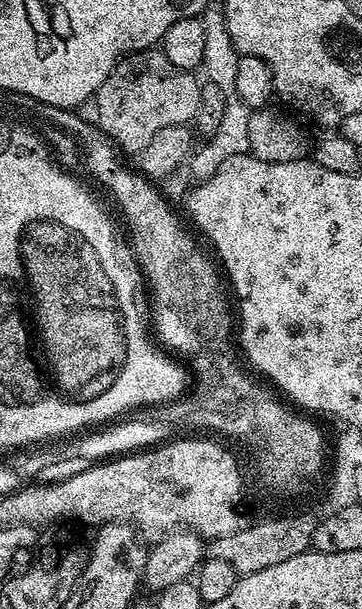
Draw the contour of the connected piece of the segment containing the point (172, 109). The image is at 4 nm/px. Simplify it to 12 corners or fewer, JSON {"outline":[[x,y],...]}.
{"outline":[[161,49],[123,56],[93,96],[100,130],[142,153],[198,116],[201,83]]}

